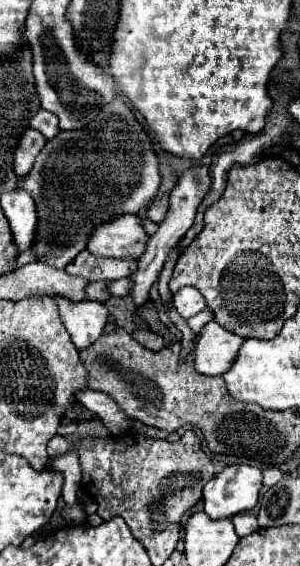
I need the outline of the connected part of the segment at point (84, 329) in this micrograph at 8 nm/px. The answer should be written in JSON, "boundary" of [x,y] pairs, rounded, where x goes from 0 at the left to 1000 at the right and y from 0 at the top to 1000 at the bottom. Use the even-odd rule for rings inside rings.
{"boundary":[[[180,527],[180,530],[200,544],[207,569],[233,587],[247,611],[260,618],[307,611],[353,576],[360,565],[353,541],[340,534],[307,534],[307,530],[280,530],[253,537],[220,534],[220,527]]]}

